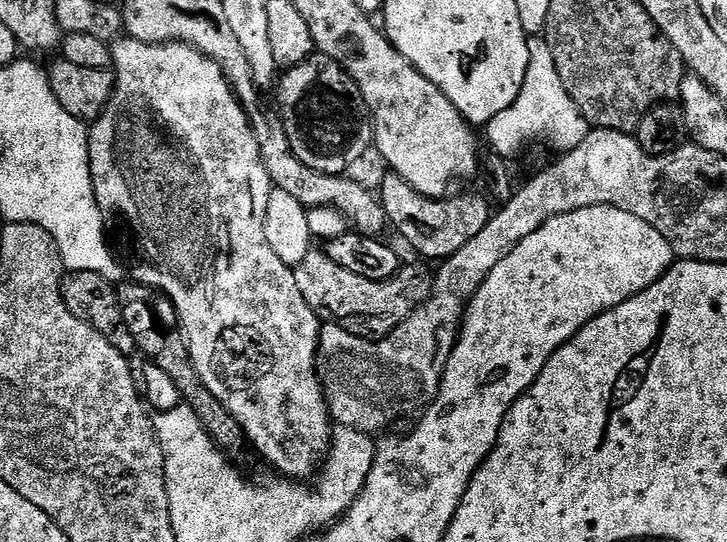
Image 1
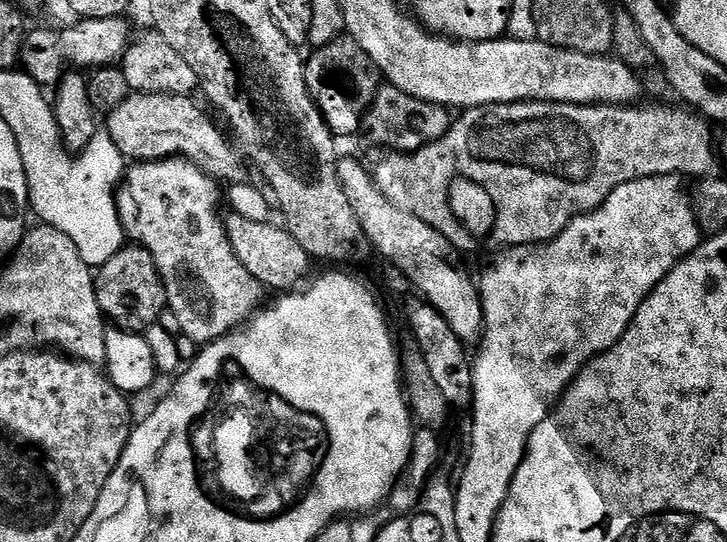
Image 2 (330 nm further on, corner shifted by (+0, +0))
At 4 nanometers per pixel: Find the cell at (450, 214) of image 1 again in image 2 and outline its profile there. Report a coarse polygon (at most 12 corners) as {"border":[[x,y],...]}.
{"border":[[392,84],[376,92],[360,132],[411,154],[445,136],[445,105]]}

